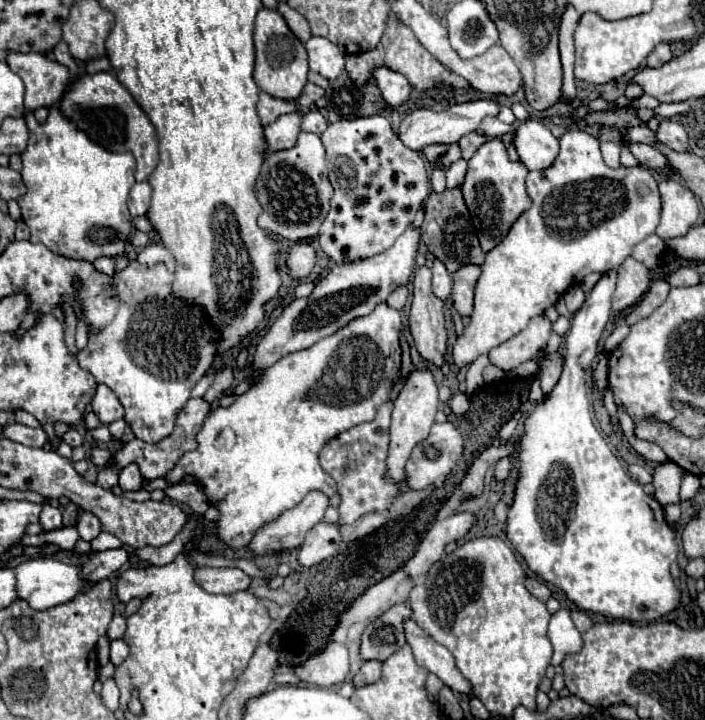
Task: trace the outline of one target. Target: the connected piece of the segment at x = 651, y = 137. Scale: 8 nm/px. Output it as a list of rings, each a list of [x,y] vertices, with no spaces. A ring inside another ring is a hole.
[[[635,125],[627,129],[629,133],[625,135],[625,141],[639,141],[639,143],[657,143],[657,135],[647,127],[647,125]]]

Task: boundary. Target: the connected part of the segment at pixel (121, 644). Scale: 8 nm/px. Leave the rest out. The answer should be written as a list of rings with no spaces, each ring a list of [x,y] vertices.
[[[121,639],[111,641],[111,663],[113,665],[119,665],[121,661],[125,661],[127,655],[129,655],[129,647],[125,645],[125,641],[121,641]]]

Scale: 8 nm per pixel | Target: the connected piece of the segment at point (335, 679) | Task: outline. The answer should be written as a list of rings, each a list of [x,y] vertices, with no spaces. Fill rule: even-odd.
[[[329,643],[319,655],[313,655],[305,665],[293,669],[303,683],[317,687],[333,687],[349,675],[349,651],[345,645]]]

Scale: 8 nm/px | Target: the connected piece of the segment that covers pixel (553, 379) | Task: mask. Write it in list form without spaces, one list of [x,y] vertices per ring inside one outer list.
[[[555,357],[555,359],[549,359],[549,361],[543,363],[541,373],[539,373],[543,393],[551,393],[551,391],[553,391],[553,387],[557,385],[557,381],[559,381],[559,377],[561,377],[561,371],[563,371],[563,361],[561,361],[561,357]]]

